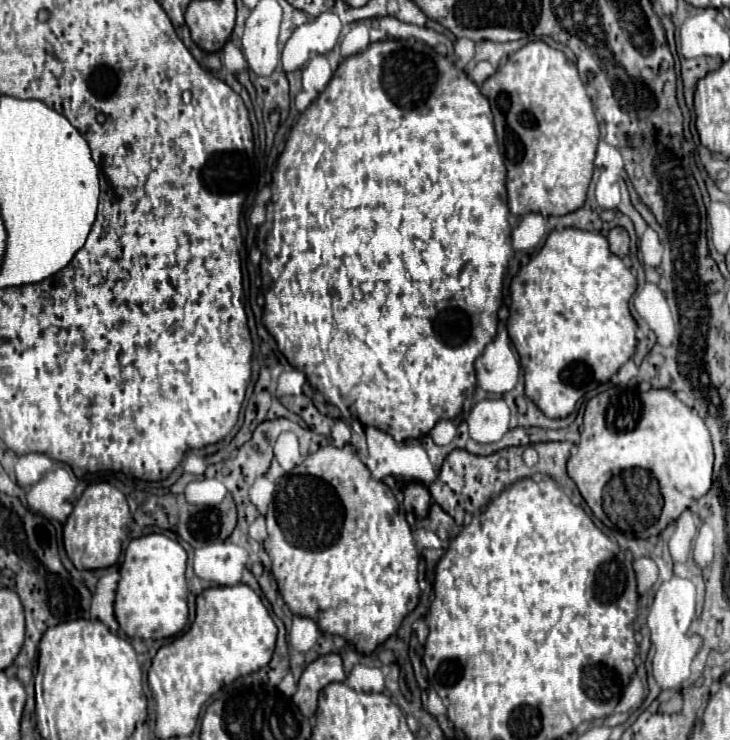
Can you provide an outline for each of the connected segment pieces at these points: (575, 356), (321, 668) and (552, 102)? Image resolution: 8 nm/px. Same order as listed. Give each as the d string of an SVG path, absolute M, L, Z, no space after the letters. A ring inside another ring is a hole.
M573 227L551 231L543 249L513 277L510 289L513 303L509 309L507 331L521 359L525 395L545 417L567 417L585 393L607 383L611 375L633 357L637 323L629 313L629 299L637 289L637 279L625 267L623 259L609 251L609 243L601 233Z
M337 653L323 655L315 659L301 675L299 679L299 689L293 695L293 703L305 713L305 717L313 717L317 711L317 697L319 691L335 681L345 681L345 671L341 657Z
M531 41L517 53L513 53L509 61L481 85L481 93L491 103L499 149L503 149L507 167L507 199L511 213L515 217L527 213L541 213L543 217L549 217L567 215L583 207L587 187L595 169L593 159L599 143L599 123L593 111L591 97L585 91L575 63L547 43Z

